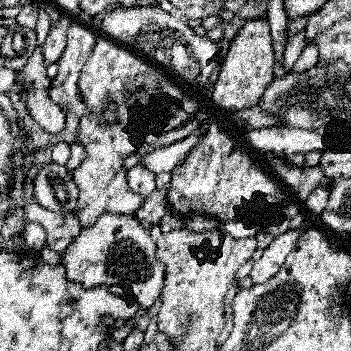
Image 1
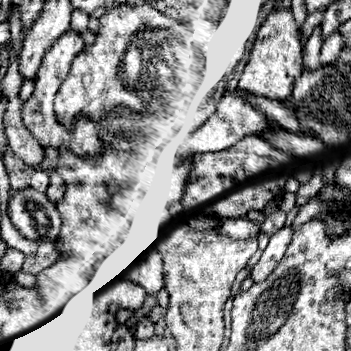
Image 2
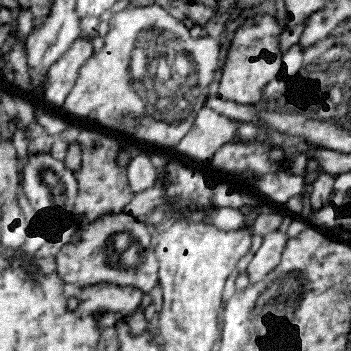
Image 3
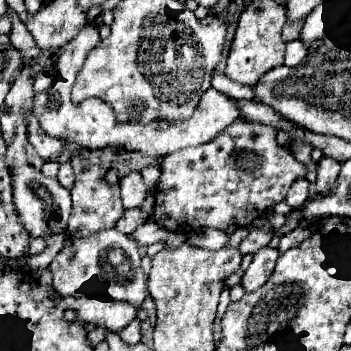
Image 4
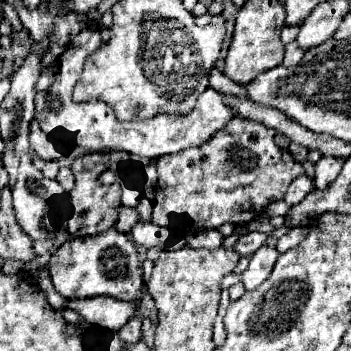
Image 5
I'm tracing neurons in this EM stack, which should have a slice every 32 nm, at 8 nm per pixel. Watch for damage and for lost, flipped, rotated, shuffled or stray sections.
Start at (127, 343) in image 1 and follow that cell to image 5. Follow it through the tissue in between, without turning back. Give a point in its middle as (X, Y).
(131, 334)

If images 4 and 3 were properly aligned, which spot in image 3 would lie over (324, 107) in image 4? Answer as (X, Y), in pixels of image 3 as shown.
(318, 120)

